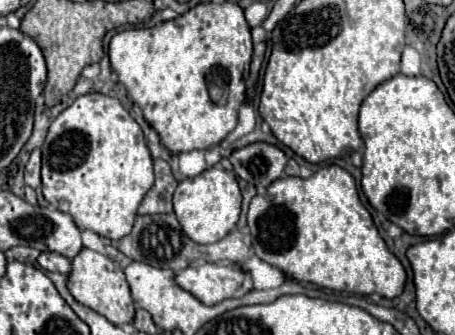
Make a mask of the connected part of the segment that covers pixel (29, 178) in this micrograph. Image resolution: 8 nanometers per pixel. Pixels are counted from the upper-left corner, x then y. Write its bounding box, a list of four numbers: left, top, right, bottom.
[24,150,40,188]

